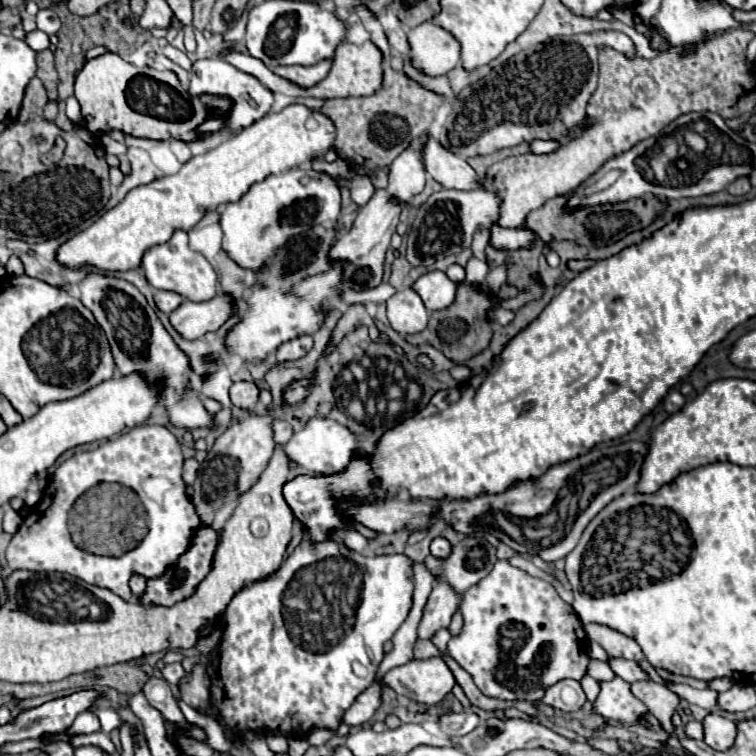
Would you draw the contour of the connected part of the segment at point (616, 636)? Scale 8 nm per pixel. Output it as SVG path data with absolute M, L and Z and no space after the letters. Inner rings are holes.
M586 624L584 630L586 630L588 640L598 642L608 652L610 658L626 658L626 660L634 660L634 662L640 662L644 658L636 640L632 640L632 638L628 638L608 626Z

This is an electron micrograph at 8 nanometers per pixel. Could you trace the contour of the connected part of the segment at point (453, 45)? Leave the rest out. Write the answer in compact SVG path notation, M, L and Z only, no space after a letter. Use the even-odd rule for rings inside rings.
M424 22L408 32L412 64L430 76L448 74L460 62L460 42L434 22Z

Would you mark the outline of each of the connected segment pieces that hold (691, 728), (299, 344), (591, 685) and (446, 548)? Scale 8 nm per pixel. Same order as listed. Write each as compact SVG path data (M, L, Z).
M690 720L690 722L684 726L684 732L686 732L688 738L704 740L704 726L702 726L702 722L698 722L698 720Z
M300 336L296 340L290 340L290 342L284 342L278 350L276 350L276 360L280 362L286 362L286 360L298 360L302 356L308 354L308 350L312 348L314 344L314 338L312 336Z
M586 674L586 676L580 680L580 684L582 684L582 688L584 688L584 692L586 692L588 700L590 700L590 702L594 702L594 700L596 700L596 696L598 696L598 692L600 692L600 682Z
M434 538L430 544L430 554L436 558L446 558L450 550L452 550L452 546L446 538Z

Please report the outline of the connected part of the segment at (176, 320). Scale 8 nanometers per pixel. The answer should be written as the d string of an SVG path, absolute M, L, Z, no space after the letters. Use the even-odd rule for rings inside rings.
M216 294L216 298L206 302L184 300L168 318L184 340L196 340L206 332L216 332L230 314L230 296Z

